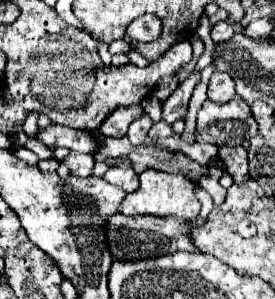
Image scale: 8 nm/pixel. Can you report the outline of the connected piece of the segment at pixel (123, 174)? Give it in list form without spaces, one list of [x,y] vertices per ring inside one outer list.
[[[116,163],[112,165],[106,173],[104,179],[120,189],[124,189],[126,193],[132,193],[134,189],[138,189],[138,175],[134,171],[134,167],[130,163]]]

